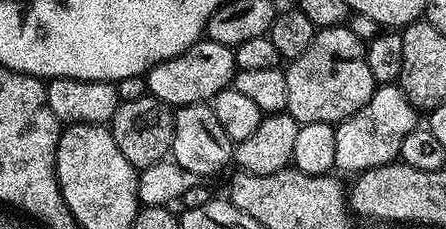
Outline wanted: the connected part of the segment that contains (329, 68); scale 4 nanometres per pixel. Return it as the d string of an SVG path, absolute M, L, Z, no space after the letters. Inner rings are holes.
M348 26L314 31L311 46L307 46L299 58L288 61L284 73L287 78L287 111L300 125L311 122L340 124L367 106L375 87L371 66L367 66L365 44Z

